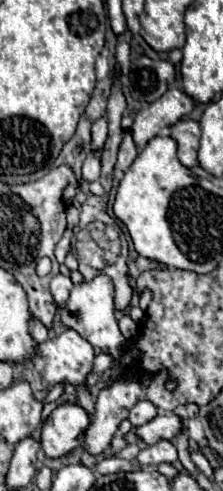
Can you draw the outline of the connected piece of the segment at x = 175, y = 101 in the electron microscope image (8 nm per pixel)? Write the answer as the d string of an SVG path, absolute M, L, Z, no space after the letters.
M170 87L160 99L144 107L144 111L136 113L134 123L130 127L136 147L144 147L152 137L158 135L162 127L168 127L178 119L186 117L192 111L192 107L194 107L192 97L188 97L182 89Z

